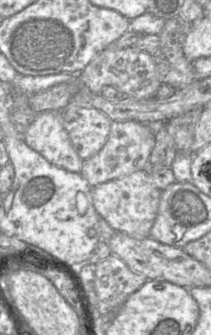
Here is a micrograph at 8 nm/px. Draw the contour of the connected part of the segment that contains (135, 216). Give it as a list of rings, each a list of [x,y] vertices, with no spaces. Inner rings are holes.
[[[148,169],[136,171],[92,188],[93,205],[96,211],[115,232],[122,232],[133,238],[150,237],[162,191],[152,182]]]

